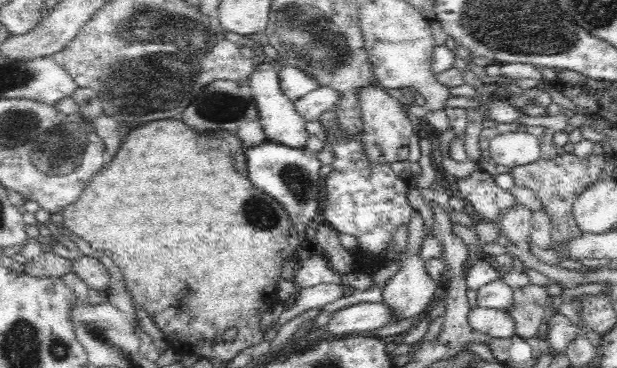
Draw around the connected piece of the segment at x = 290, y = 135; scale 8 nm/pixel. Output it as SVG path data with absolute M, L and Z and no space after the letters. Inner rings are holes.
M265 60L255 66L247 82L252 88L254 101L258 108L258 117L260 118L260 123L269 142L278 143L286 147L305 148L310 136L305 127L307 121L296 110L294 101L288 99L282 91L277 68Z

